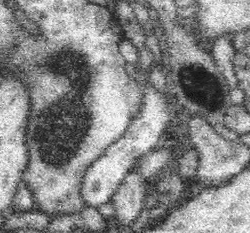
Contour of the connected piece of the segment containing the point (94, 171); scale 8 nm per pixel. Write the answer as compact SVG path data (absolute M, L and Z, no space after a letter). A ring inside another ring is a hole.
M152 82L146 85L142 95L142 106L140 106L139 115L134 117L134 121L130 124L128 131L123 134L121 139L114 141L83 175L81 196L87 202L87 206L96 208L111 202L113 195L117 193L119 185L123 183L125 175L127 175L131 165L133 165L133 161L139 155L145 155L153 149L159 148L161 145L161 135L166 130L166 125L168 125L169 121L170 97L170 93L165 94L165 92L157 90Z

